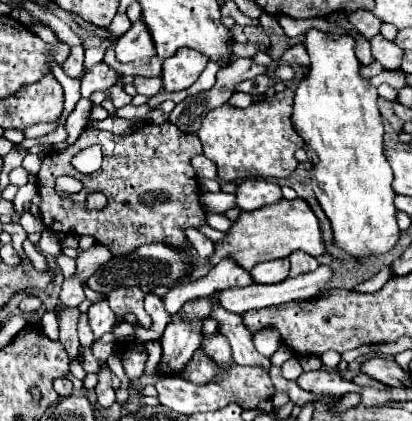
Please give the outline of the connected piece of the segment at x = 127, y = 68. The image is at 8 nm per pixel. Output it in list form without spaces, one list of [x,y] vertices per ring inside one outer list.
[[[109,46],[105,50],[103,62],[107,66],[111,66],[119,76],[127,74],[127,76],[147,76],[147,78],[159,78],[161,76],[161,66],[163,66],[163,60],[157,58],[157,56],[149,58],[149,60],[135,60],[135,62],[129,62],[129,64],[121,64],[113,56],[113,46]]]

